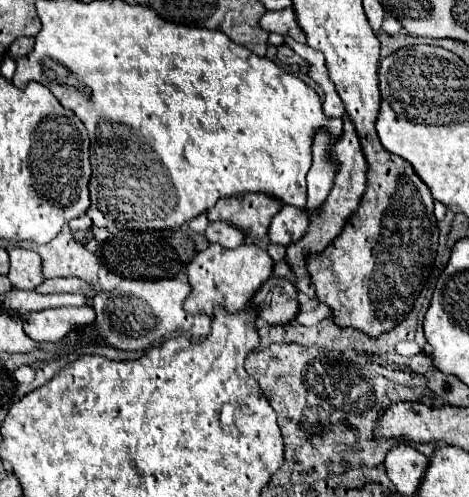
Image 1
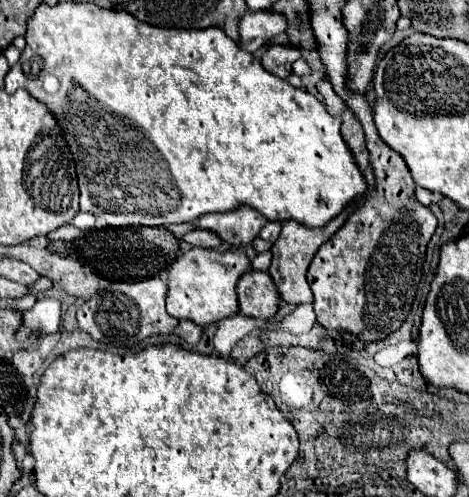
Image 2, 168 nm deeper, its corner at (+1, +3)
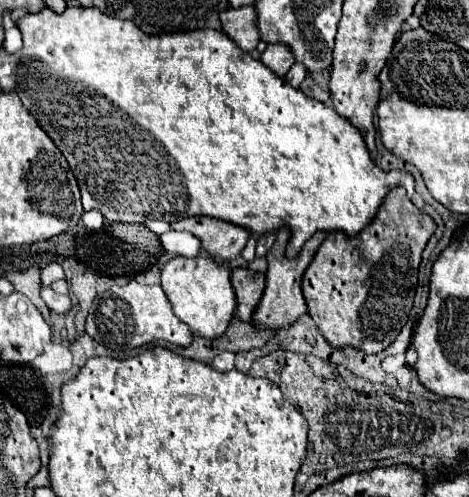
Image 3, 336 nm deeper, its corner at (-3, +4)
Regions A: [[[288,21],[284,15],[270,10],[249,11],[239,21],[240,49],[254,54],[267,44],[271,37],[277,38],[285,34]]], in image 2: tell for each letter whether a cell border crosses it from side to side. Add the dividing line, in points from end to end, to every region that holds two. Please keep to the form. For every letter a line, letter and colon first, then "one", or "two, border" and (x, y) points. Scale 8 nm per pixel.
A: one

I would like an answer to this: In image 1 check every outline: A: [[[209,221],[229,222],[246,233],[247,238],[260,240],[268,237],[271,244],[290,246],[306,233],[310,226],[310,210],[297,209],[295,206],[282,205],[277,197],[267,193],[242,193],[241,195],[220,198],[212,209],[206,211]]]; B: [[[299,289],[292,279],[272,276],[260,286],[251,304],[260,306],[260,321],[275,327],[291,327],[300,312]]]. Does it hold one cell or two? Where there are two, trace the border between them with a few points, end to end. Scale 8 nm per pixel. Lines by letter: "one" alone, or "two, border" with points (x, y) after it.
A: two, border (282, 205), (271, 219), (267, 231), (268, 236)
B: one

